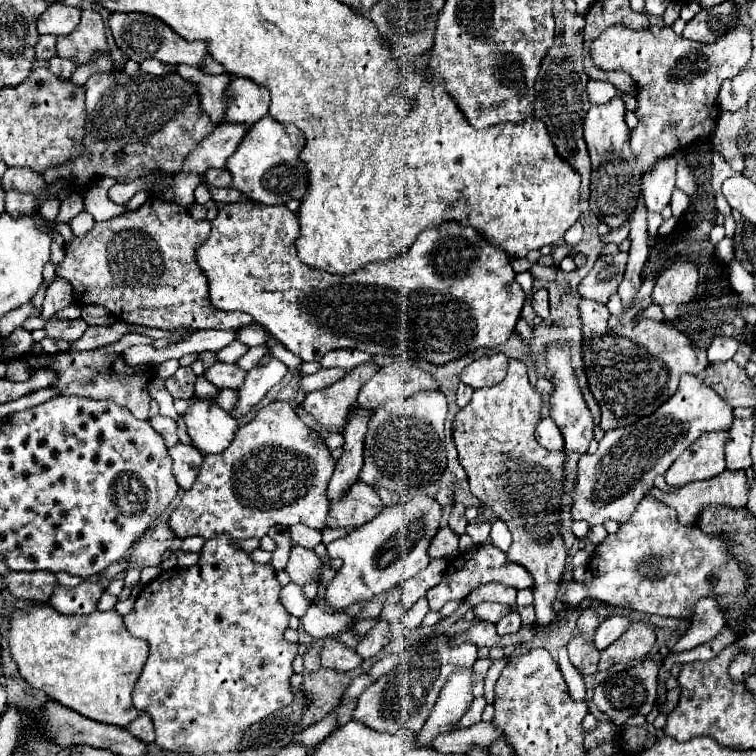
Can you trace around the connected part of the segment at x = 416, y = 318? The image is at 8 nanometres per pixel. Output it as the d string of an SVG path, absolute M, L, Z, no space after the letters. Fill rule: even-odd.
M240 199L238 203L230 203L226 205L216 219L212 221L212 233L206 239L206 243L202 247L198 247L198 255L196 261L200 265L200 269L206 273L208 277L208 285L210 285L210 301L214 303L214 307L222 309L222 311L244 311L248 315L252 315L254 323L262 325L266 331L270 331L270 335L274 339L278 339L286 349L290 349L294 355L298 355L302 361L320 361L324 357L324 353L334 351L334 349L360 349L366 351L370 355L402 355L402 357L410 357L410 359L422 359L422 361L430 361L434 365L444 365L448 361L460 359L470 351L476 351L480 347L488 347L494 349L498 345L504 345L508 341L508 337L514 333L514 325L516 319L520 317L522 305L524 305L524 291L520 289L520 285L516 283L516 273L510 265L508 255L494 247L492 243L488 243L480 231L476 231L474 227L464 227L460 223L454 221L444 221L438 227L428 227L424 229L414 245L410 247L410 251L396 255L394 259L390 259L388 263L368 263L366 267L350 273L350 275L330 275L328 271L318 271L318 269L310 269L306 267L306 263L302 263L298 259L298 251L294 247L296 237L300 235L300 223L298 217L286 207L286 205L256 205L252 201Z

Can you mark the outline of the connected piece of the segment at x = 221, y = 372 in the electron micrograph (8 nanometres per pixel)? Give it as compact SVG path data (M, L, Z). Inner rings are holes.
M216 361L206 373L204 377L214 383L220 389L238 389L242 385L242 379L246 377L246 371L240 369L234 363L220 363Z

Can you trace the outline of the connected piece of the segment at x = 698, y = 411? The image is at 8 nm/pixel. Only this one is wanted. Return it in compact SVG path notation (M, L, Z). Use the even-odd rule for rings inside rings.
M682 375L680 387L652 415L638 419L638 423L610 429L594 455L582 455L578 461L578 481L572 491L572 517L584 519L590 525L614 519L626 523L634 513L640 499L652 489L656 475L668 471L668 467L684 453L702 433L728 431L734 421L732 407L712 391L702 379L694 375Z

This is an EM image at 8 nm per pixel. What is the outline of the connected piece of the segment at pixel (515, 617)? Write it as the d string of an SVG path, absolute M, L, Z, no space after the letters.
M512 611L512 613L508 613L504 619L500 619L500 621L496 623L496 629L498 629L498 635L508 635L508 633L518 631L520 625L522 625L520 615L518 615L516 611Z

